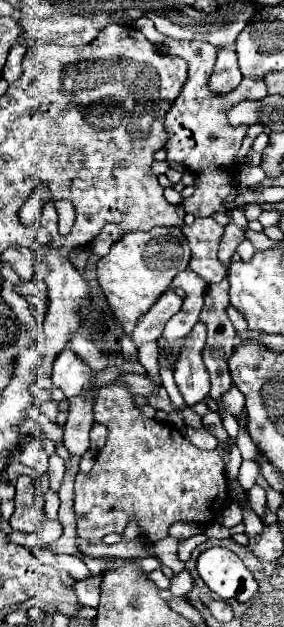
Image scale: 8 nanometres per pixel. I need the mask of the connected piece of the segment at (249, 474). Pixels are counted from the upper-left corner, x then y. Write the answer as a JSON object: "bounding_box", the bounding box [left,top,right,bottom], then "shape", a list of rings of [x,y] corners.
{"bounding_box":[238,460,262,490],"shape":[[[244,460],[242,466],[240,466],[240,470],[238,470],[238,482],[242,484],[242,488],[244,488],[244,490],[250,490],[250,488],[256,484],[258,476],[262,476],[258,462],[254,462],[254,460]]]}

